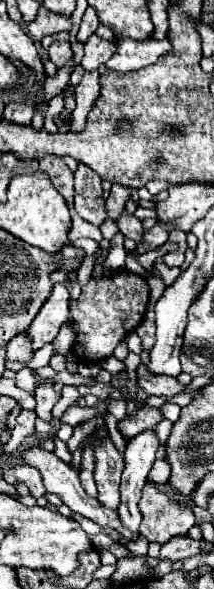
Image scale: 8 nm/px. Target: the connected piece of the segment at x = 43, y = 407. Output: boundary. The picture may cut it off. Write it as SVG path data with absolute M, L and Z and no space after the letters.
M51 383L37 385L35 387L35 399L37 399L37 407L35 407L37 417L45 423L51 423L51 409L59 401L59 395L55 393L53 385Z

